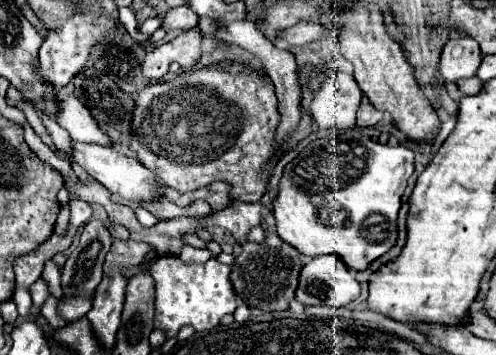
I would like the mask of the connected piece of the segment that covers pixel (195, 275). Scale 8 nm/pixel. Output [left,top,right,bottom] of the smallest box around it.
[150,256,236,338]

